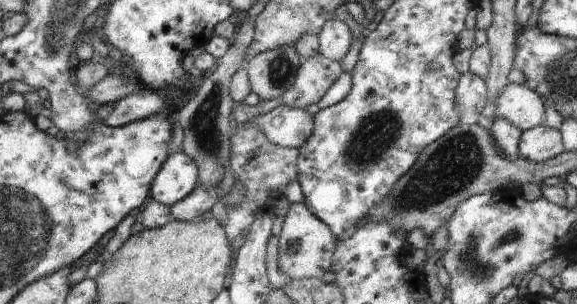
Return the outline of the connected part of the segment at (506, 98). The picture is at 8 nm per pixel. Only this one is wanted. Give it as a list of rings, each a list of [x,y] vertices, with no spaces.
[[[508,83],[494,101],[495,119],[506,119],[520,132],[534,129],[546,121],[546,107],[536,91],[524,85]]]

